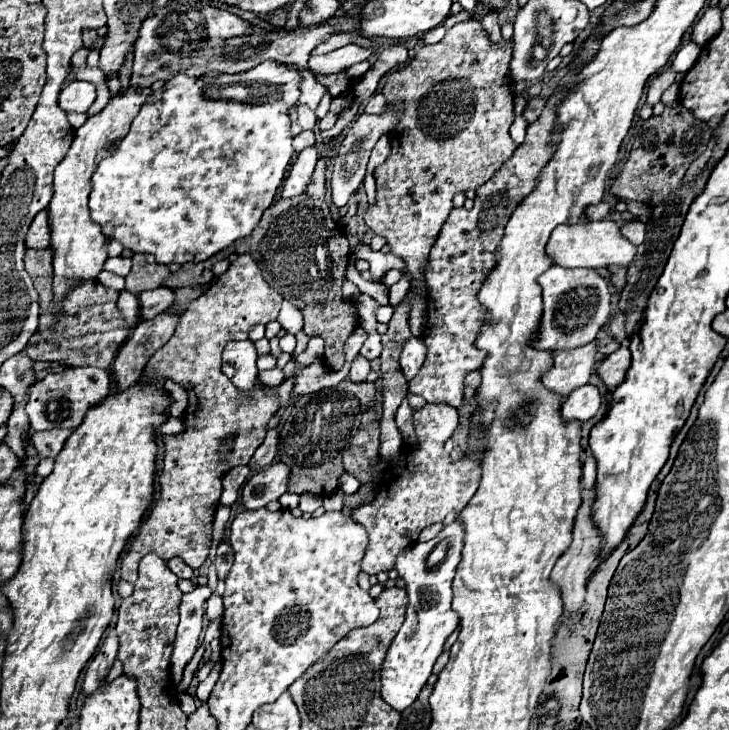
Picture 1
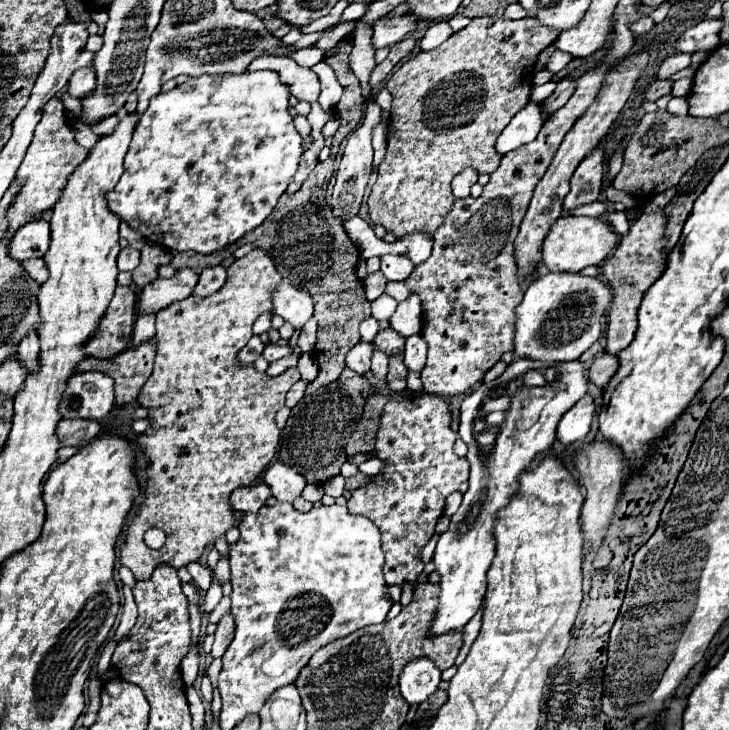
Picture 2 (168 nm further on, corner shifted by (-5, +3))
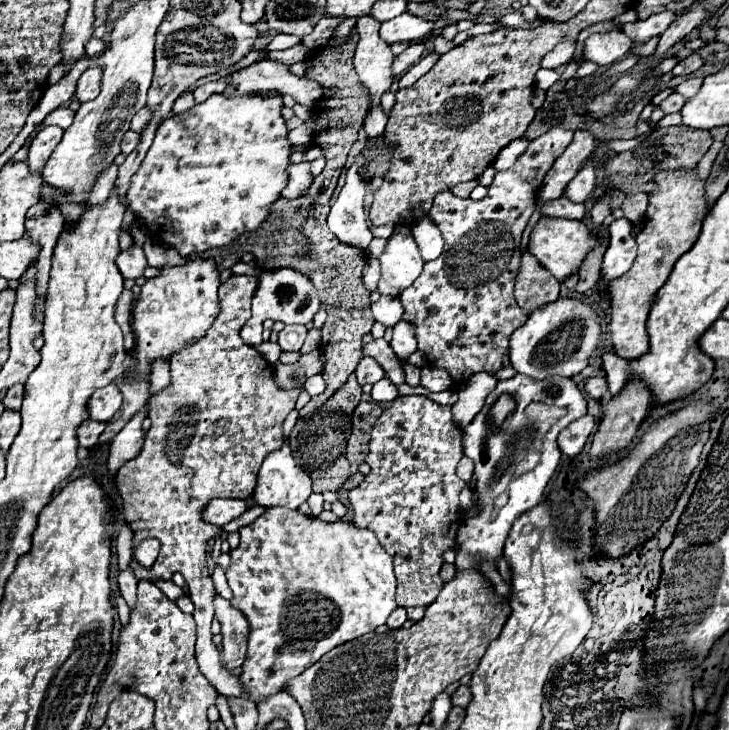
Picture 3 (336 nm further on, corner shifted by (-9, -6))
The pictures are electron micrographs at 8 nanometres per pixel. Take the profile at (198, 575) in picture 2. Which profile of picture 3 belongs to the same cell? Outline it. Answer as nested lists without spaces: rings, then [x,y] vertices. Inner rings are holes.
[[[215,597],[215,615],[221,621],[223,635],[223,661],[227,669],[237,669],[247,659],[247,639],[249,639],[249,623],[239,613],[239,609],[231,607],[231,603],[223,597]]]

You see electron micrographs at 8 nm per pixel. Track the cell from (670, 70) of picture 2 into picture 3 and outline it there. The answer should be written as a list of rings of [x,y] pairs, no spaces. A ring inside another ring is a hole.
[[[693,51],[687,59],[683,59],[683,61],[679,61],[677,65],[675,65],[675,69],[673,69],[673,75],[675,77],[685,77],[685,75],[691,75],[691,73],[695,73],[699,67],[703,65],[703,59],[701,59],[701,55],[697,53],[697,51]]]

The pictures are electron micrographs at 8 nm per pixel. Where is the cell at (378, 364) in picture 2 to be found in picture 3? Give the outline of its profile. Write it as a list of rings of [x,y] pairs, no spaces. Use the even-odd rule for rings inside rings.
[[[385,377],[383,381],[379,381],[377,385],[373,385],[373,391],[371,391],[371,397],[373,401],[377,403],[389,403],[397,397],[397,387]]]

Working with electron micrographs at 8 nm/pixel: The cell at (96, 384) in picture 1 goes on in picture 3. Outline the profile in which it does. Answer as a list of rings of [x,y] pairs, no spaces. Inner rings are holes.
[[[115,383],[93,393],[89,401],[89,417],[95,421],[109,421],[121,407],[123,395]]]

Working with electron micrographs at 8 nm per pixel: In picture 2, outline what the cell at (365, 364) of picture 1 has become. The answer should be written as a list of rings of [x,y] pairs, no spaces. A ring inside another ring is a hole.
[[[357,342],[357,346],[351,348],[351,352],[347,354],[347,366],[359,374],[369,372],[371,368],[371,354],[373,354],[375,346],[367,344],[367,342]]]

